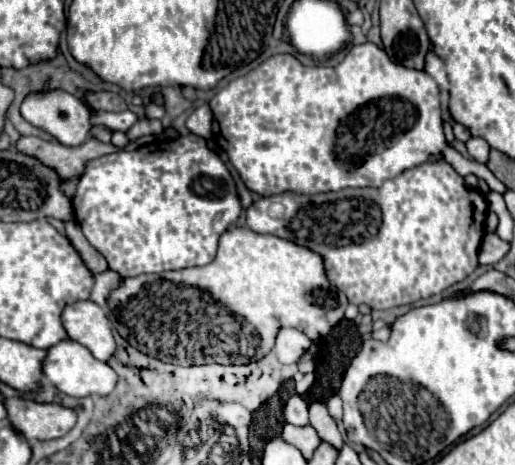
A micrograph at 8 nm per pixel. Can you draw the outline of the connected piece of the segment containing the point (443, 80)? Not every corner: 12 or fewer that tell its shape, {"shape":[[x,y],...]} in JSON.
{"shape":[[430,45],[424,71],[436,79],[442,91],[444,119],[448,121],[448,77],[444,61]]}

